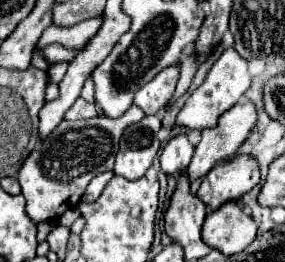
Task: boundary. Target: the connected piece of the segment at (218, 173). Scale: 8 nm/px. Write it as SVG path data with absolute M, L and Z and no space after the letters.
M236 155L234 159L216 165L204 177L196 195L210 211L216 211L220 205L240 199L244 193L254 189L258 181L260 169L256 159L248 155Z

